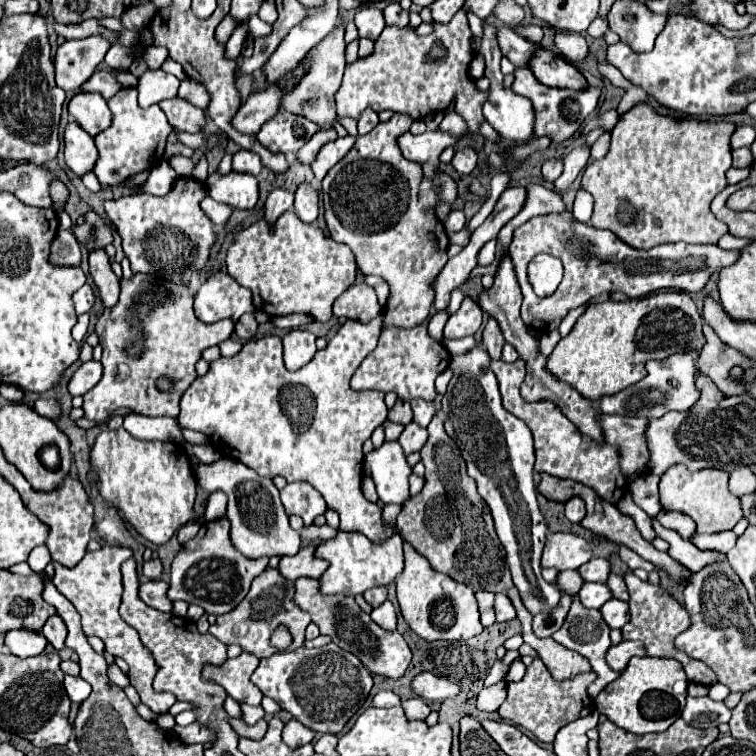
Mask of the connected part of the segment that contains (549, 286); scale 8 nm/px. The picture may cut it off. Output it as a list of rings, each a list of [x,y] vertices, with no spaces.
[[[535,255],[527,267],[527,277],[529,283],[535,291],[535,295],[540,298],[553,295],[553,291],[559,287],[561,283],[561,275],[563,275],[563,267],[561,261],[557,257],[551,255]]]

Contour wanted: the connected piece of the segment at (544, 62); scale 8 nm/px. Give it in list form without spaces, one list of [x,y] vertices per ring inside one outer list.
[[[537,45],[537,59],[529,63],[529,69],[533,71],[535,79],[547,87],[583,89],[587,85],[585,77],[575,69],[573,63],[569,63],[563,55],[543,49],[541,45]]]

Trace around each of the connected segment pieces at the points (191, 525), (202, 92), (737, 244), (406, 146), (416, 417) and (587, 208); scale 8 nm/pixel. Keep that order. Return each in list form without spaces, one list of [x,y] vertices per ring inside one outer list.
[[[189,521],[185,527],[181,527],[179,529],[179,533],[177,533],[177,539],[179,539],[179,543],[183,545],[183,543],[187,543],[189,539],[193,539],[195,535],[197,535],[197,531],[199,531],[199,523],[195,523],[195,521]]]
[[[185,79],[179,87],[179,97],[189,99],[193,105],[197,105],[199,109],[205,109],[209,105],[209,93],[205,89],[203,83],[197,83],[193,79]]]
[[[723,235],[719,239],[719,243],[723,245],[723,249],[743,249],[749,243],[753,243],[753,239],[745,239],[745,237],[733,237],[733,235]]]
[[[409,131],[397,137],[399,149],[405,159],[415,163],[437,163],[445,147],[453,147],[463,137],[453,137],[447,131],[425,131],[423,135],[411,135]]]
[[[413,399],[411,401],[413,407],[413,421],[419,423],[421,427],[427,427],[433,419],[433,415],[437,413],[437,407],[433,401],[425,401],[425,399]]]
[[[579,189],[577,199],[575,199],[575,207],[573,207],[573,219],[577,219],[579,223],[587,223],[591,217],[591,209],[593,209],[591,195],[585,193],[583,189]]]

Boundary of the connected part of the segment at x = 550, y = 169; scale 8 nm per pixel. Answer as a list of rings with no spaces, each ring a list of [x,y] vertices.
[[[549,159],[549,161],[543,163],[541,171],[543,171],[545,181],[555,181],[563,171],[563,161],[561,159]]]

